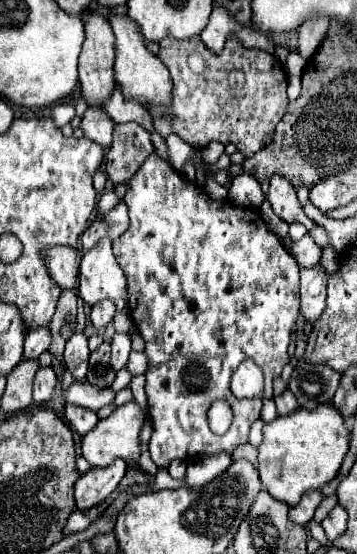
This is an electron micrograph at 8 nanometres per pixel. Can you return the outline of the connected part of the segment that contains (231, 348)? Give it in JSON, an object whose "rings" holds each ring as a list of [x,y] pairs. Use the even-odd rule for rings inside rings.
{"rings":[[[150,153],[148,159],[142,163],[142,167],[138,169],[138,173],[128,181],[128,191],[124,195],[124,203],[128,205],[128,211],[130,211],[130,227],[124,235],[120,235],[118,239],[114,239],[114,257],[120,265],[120,269],[124,271],[124,277],[126,277],[126,285],[128,285],[128,309],[130,309],[130,317],[132,321],[136,323],[140,335],[144,337],[146,341],[146,353],[150,357],[150,365],[146,369],[146,397],[148,397],[148,413],[152,417],[152,427],[154,427],[154,433],[152,433],[152,439],[148,443],[148,449],[150,449],[150,455],[154,459],[154,463],[160,467],[160,469],[168,469],[168,465],[174,461],[174,459],[182,459],[182,461],[188,461],[188,459],[196,459],[196,457],[202,457],[202,455],[212,455],[212,453],[218,453],[218,451],[234,451],[234,447],[238,445],[244,445],[248,443],[248,431],[250,431],[250,425],[260,419],[260,409],[262,409],[262,401],[264,399],[272,399],[272,381],[282,373],[282,367],[290,361],[290,355],[288,355],[288,347],[290,347],[290,331],[296,323],[296,317],[298,317],[298,309],[300,309],[300,295],[298,295],[298,265],[294,263],[292,255],[282,247],[280,239],[268,229],[268,225],[264,223],[262,215],[258,209],[248,209],[248,207],[242,207],[242,205],[236,205],[232,201],[216,201],[216,199],[210,199],[210,195],[202,189],[202,187],[196,187],[196,183],[184,179],[180,173],[176,173],[170,163],[166,163],[164,159],[160,159],[156,153]],[[244,359],[252,359],[256,361],[256,365],[262,369],[264,373],[264,383],[266,383],[266,389],[264,389],[264,395],[262,399],[236,399],[230,391],[230,377],[232,373],[236,371],[236,367],[244,361]],[[216,399],[224,399],[230,403],[232,407],[232,413],[234,413],[234,419],[232,419],[232,425],[228,429],[226,435],[216,435],[210,431],[208,427],[208,419],[206,419],[206,413],[210,409],[210,405],[216,401]]]}

